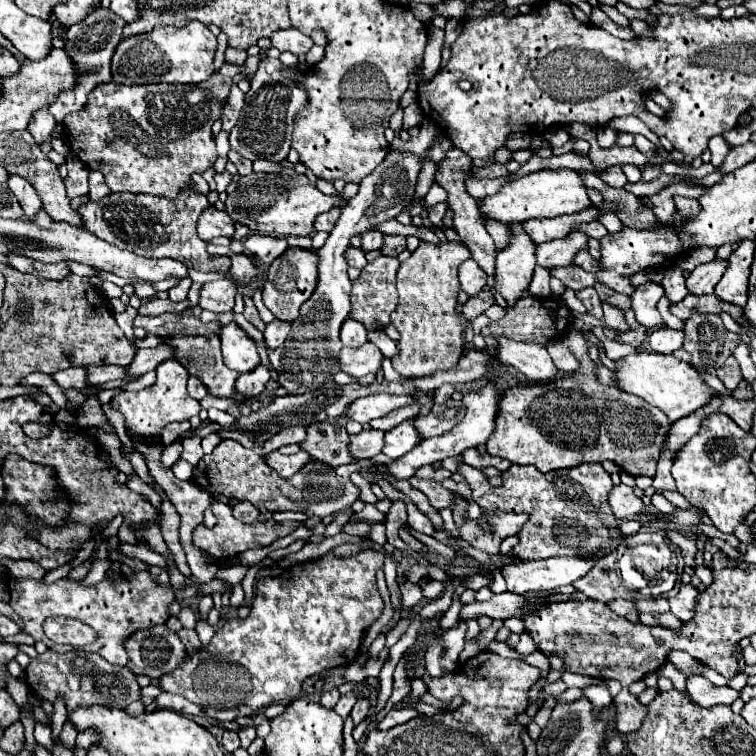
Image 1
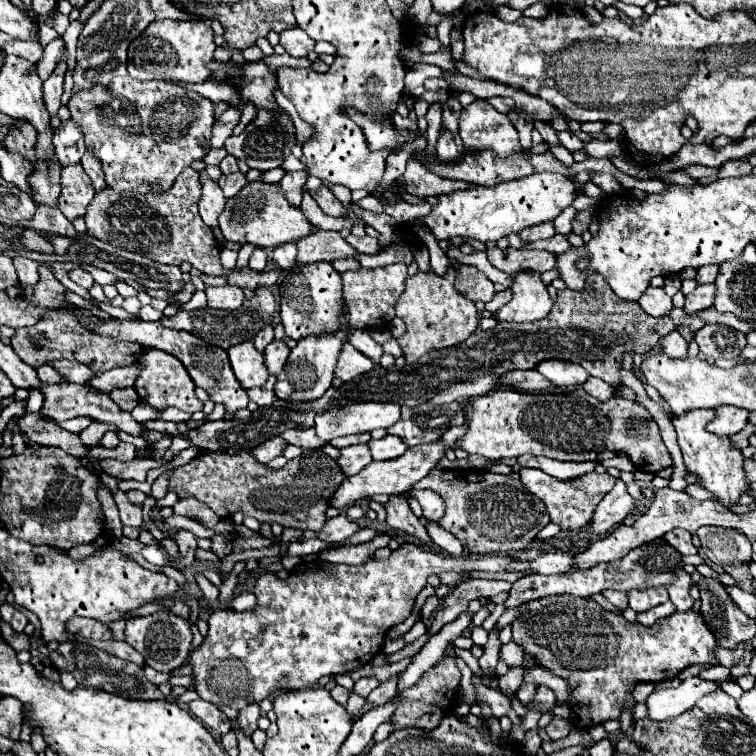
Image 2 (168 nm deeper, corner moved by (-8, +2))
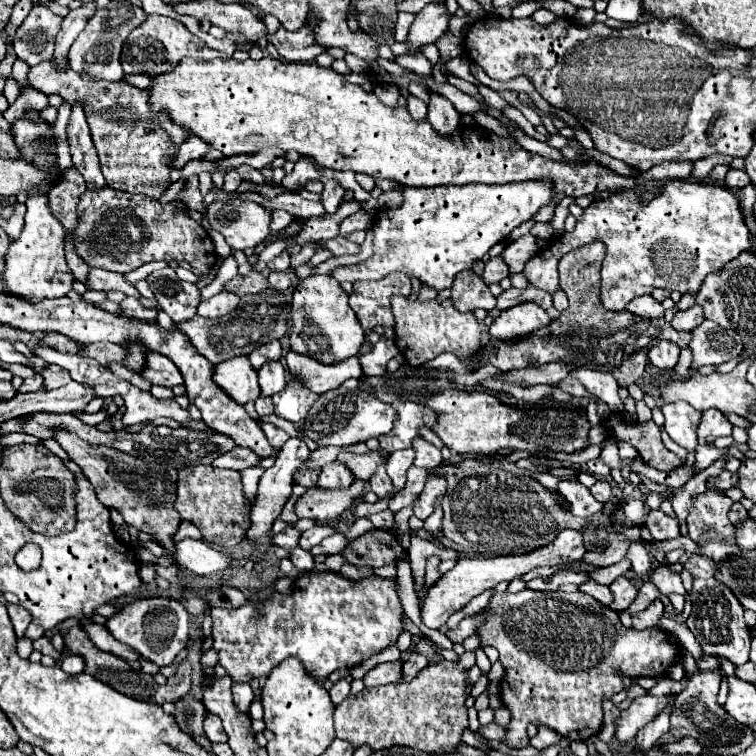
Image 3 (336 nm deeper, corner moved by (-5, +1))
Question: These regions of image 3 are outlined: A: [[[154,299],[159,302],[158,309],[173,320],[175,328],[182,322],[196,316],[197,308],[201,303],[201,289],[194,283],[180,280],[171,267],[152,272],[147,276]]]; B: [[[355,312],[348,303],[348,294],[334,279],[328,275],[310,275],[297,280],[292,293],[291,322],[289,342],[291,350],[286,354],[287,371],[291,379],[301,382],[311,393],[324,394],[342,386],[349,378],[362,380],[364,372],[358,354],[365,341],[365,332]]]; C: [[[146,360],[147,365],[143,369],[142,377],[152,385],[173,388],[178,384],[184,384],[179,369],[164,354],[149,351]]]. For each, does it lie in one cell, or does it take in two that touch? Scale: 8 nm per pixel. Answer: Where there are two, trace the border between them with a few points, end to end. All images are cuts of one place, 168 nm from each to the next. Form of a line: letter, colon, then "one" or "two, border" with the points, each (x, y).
A: one
B: two, border (291, 350), (293, 349), (307, 355), (323, 364), (336, 364), (348, 357), (357, 356)
C: one

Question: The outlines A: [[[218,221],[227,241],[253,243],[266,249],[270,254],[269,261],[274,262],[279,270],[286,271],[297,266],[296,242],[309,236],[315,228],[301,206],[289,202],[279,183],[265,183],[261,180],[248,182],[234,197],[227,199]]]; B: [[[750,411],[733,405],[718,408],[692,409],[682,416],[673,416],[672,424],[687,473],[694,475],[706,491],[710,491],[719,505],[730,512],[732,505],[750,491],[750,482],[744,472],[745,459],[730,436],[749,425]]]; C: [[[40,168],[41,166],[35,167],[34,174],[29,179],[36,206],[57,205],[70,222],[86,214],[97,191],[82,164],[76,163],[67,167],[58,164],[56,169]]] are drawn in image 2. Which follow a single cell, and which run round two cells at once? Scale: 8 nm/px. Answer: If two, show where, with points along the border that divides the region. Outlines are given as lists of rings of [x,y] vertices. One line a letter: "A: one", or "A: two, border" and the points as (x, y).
A: two, border (295, 242), (290, 241), (278, 244), (268, 251)
B: two, border (716, 410), (707, 427), (712, 432), (729, 436)
C: two, border (62, 167), (60, 170), (60, 190), (57, 204)

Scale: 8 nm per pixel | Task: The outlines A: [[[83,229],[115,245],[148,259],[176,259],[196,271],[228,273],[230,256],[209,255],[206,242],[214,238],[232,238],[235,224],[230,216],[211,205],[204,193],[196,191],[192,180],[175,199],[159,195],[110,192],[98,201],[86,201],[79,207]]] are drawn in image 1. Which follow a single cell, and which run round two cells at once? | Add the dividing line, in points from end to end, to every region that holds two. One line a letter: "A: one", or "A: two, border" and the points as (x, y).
A: two, border (211, 205), (199, 215), (196, 222), (197, 234), (205, 242)

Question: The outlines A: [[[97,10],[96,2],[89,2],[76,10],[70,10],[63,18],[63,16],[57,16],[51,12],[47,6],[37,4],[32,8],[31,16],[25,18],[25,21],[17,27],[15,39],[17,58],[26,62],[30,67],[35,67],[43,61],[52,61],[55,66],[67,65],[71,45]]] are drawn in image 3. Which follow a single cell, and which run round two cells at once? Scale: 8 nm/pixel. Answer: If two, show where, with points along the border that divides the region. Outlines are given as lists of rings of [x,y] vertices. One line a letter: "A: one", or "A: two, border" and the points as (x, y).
A: two, border (64, 18), (55, 37), (52, 60)

